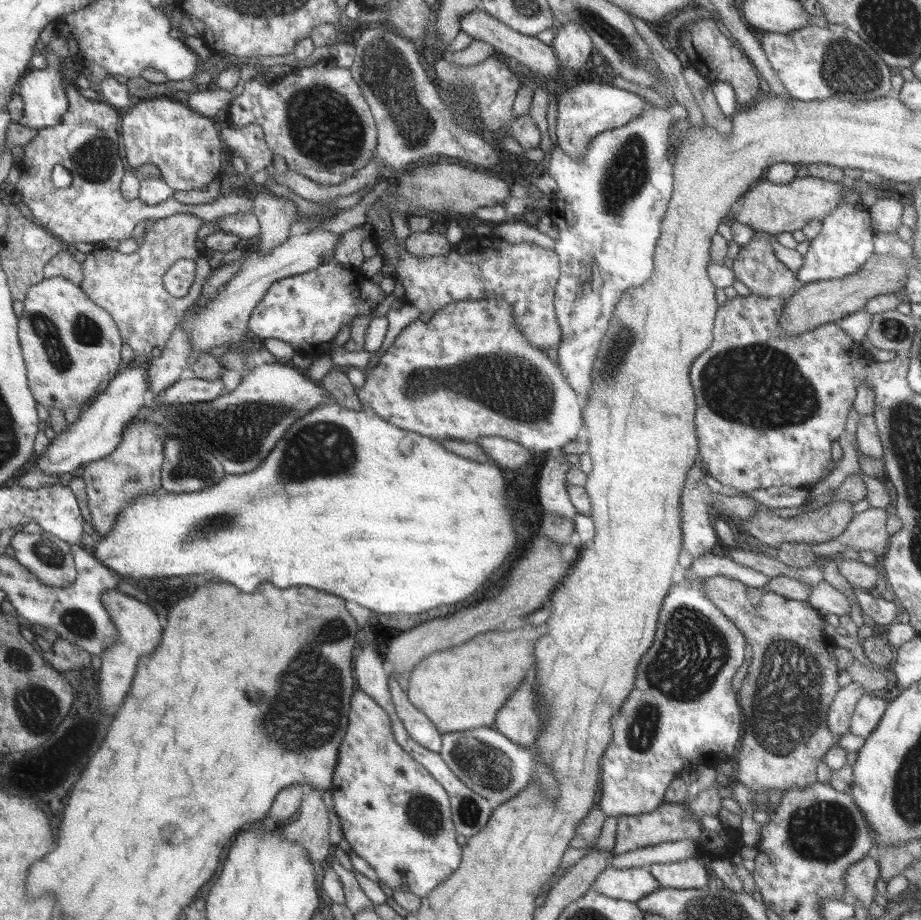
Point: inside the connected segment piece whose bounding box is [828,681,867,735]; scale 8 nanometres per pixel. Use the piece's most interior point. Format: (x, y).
(840, 715)

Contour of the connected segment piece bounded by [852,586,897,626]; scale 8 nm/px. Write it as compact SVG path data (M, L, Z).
M854 586L852 592L854 592L865 618L871 619L874 623L882 626L889 626L897 621L893 601L888 602L874 591L866 591L858 586Z

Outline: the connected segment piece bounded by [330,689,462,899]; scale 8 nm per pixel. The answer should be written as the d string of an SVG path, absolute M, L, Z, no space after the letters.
M358 689L351 696L351 709L347 721L349 722L347 733L343 737L341 746L339 747L339 760L337 761L337 768L333 774L333 786L330 788L332 792L332 808L340 819L344 838L348 841L351 850L362 857L376 871L380 882L387 884L395 891L411 892L421 899L426 898L439 885L442 885L447 878L452 876L458 870L458 866L461 865L462 848L456 842L456 828L452 821L452 810L448 794L441 784L438 783L438 780L434 779L433 775L429 773L429 770L426 770L426 767L422 766L413 755L407 752L396 741L396 736L393 734L392 729L392 716L368 693Z

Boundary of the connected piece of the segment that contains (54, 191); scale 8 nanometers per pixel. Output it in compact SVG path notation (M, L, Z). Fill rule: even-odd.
M69 77L63 84L69 102L68 112L62 116L60 124L46 129L38 129L38 134L30 143L20 149L23 155L20 167L22 169L21 181L12 191L21 194L21 201L28 206L31 212L29 217L43 226L48 232L57 236L64 242L103 243L104 240L125 241L132 236L132 230L148 220L157 221L180 212L197 214L196 203L184 204L174 197L157 204L148 206L139 199L129 200L124 197L123 178L131 171L126 160L122 140L123 110L116 106L109 106L100 100L85 98L79 91L76 83ZM57 164L68 168L72 172L72 182L68 189L58 189L52 180L52 169Z

